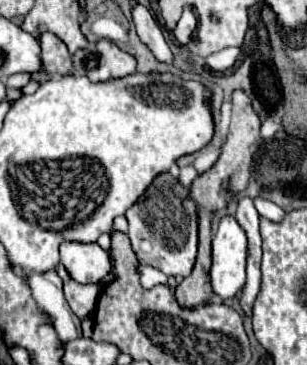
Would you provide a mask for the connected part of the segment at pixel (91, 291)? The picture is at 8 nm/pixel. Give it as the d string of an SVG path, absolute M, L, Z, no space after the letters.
M63 266L57 268L57 274L63 278L65 282L65 298L71 306L71 310L79 316L79 318L87 318L89 314L93 314L97 298L101 294L101 286L99 284L77 284Z

